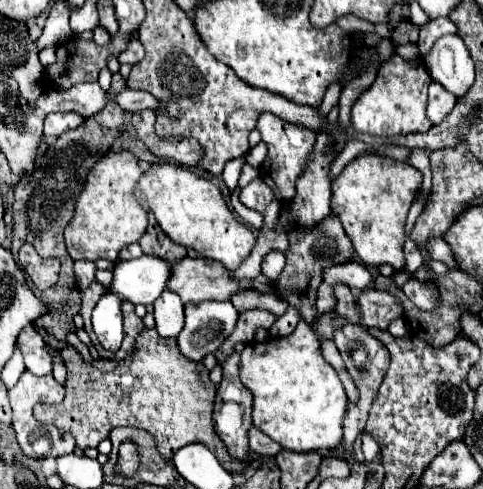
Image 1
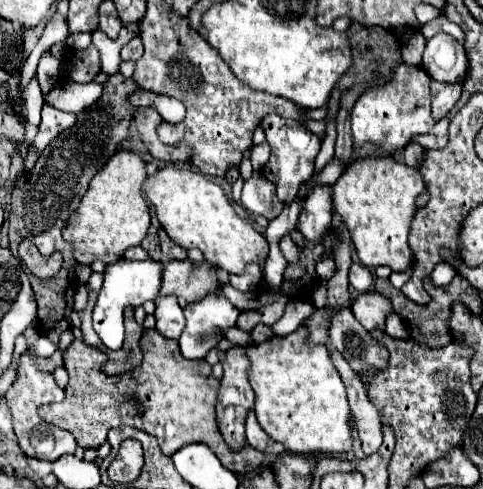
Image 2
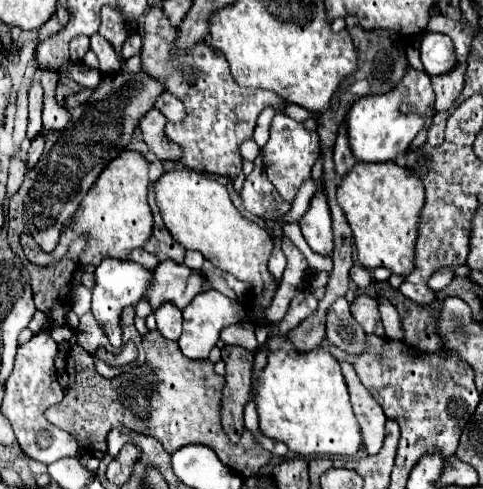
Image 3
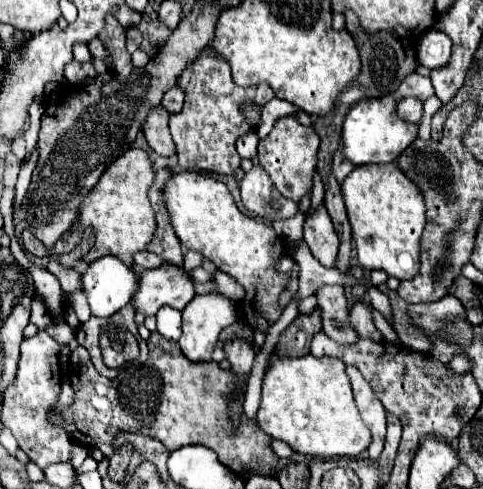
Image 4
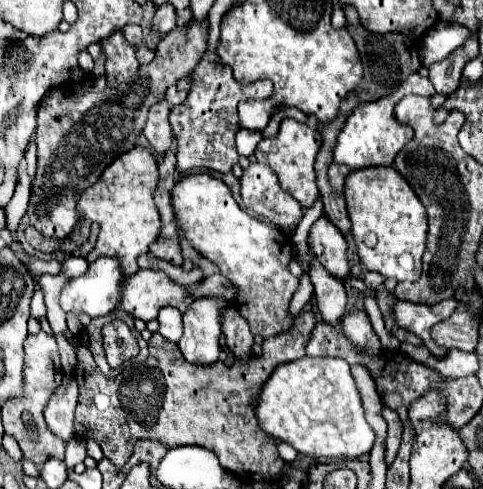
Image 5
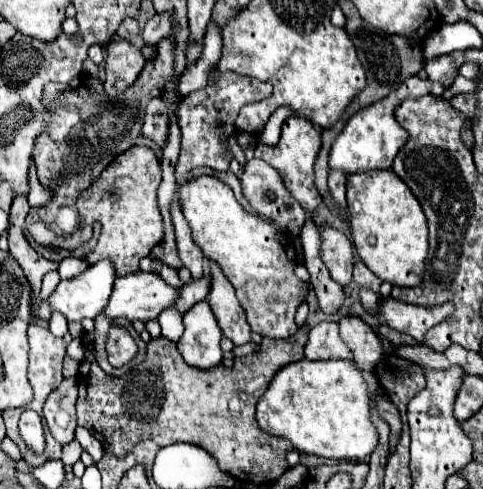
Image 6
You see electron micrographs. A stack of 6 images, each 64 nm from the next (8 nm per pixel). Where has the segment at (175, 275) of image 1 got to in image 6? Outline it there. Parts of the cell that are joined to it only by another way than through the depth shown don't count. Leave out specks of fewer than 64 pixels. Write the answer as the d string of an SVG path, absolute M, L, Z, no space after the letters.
M136 272L136 274L128 274L128 276L120 276L114 282L114 292L110 296L108 306L104 308L104 316L110 320L118 320L118 318L126 318L126 320L152 320L156 318L164 308L172 306L172 300L176 300L176 288L170 288L160 276L156 274L148 274L148 272Z

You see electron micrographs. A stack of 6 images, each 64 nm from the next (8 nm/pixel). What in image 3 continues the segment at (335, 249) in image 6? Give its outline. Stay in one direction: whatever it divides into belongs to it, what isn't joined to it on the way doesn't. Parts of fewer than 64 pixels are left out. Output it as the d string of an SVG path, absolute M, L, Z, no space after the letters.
M324 194L312 198L310 210L300 218L300 228L312 252L320 256L332 256L334 252L332 220L330 220L330 210Z

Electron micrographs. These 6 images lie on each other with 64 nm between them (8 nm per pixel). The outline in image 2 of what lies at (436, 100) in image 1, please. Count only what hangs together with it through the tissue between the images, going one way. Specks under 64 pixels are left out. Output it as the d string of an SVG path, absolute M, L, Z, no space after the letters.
M432 80L430 90L432 90L432 116L434 116L434 120L440 120L458 102L458 98L462 94L462 84L460 82L448 84L448 82Z

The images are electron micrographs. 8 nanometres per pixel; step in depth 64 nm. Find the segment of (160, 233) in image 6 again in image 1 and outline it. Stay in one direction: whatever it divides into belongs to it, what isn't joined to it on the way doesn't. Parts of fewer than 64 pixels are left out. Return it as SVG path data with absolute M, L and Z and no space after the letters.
M108 152L100 164L88 174L86 186L76 200L76 210L64 230L66 246L72 260L106 258L116 262L120 250L138 242L148 226L148 212L136 200L134 188L142 176L138 158L132 152Z

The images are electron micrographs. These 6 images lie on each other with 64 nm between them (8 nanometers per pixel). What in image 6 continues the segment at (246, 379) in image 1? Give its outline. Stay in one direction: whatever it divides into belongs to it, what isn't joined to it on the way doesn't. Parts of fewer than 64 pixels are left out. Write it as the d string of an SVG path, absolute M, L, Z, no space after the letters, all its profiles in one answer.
M300 360L284 366L260 396L258 426L292 442L302 454L334 460L362 460L378 446L378 430L370 420L368 384L352 360Z

